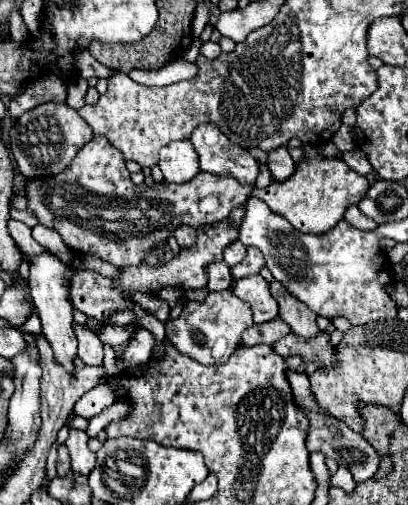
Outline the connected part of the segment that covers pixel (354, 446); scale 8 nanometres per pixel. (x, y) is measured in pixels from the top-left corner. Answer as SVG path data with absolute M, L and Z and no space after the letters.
M301 407L301 411L305 411L305 417L309 419L309 431L307 431L307 449L309 449L309 453L319 451L325 457L335 459L339 465L347 467L353 473L353 477L355 477L357 483L361 483L365 479L371 479L377 473L377 469L379 469L379 455L361 437L361 433L351 431L345 423L341 423L341 421L337 421L333 417L325 417L321 413L315 413L315 411L303 409L303 407Z

